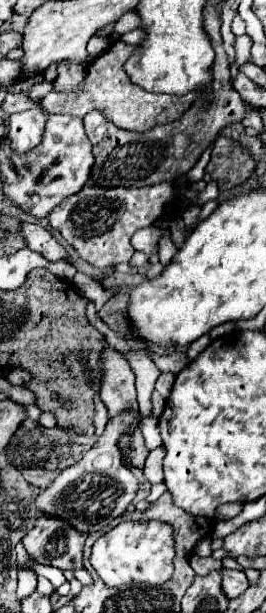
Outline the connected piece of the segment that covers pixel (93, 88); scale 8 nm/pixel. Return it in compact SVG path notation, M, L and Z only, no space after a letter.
M115 41L107 51L103 51L87 67L87 77L79 85L77 93L67 95L67 93L53 91L41 99L41 107L45 107L47 113L67 113L67 115L77 115L77 117L85 117L91 111L101 111L115 127L125 129L125 131L135 131L135 133L143 133L161 123L177 121L191 107L197 95L195 93L189 93L183 97L161 95L161 93L157 95L157 93L147 93L145 89L133 85L129 77L125 77L125 71L123 71L123 61L129 59L129 53L133 53L133 45Z

